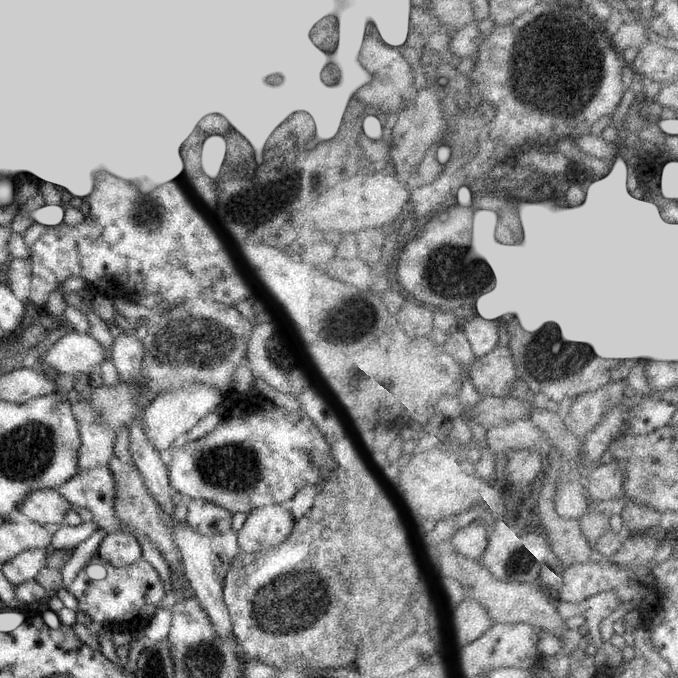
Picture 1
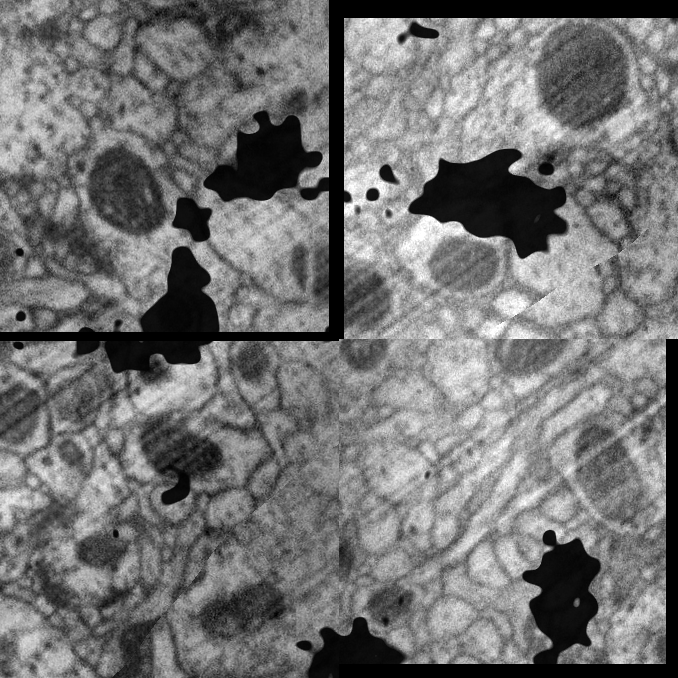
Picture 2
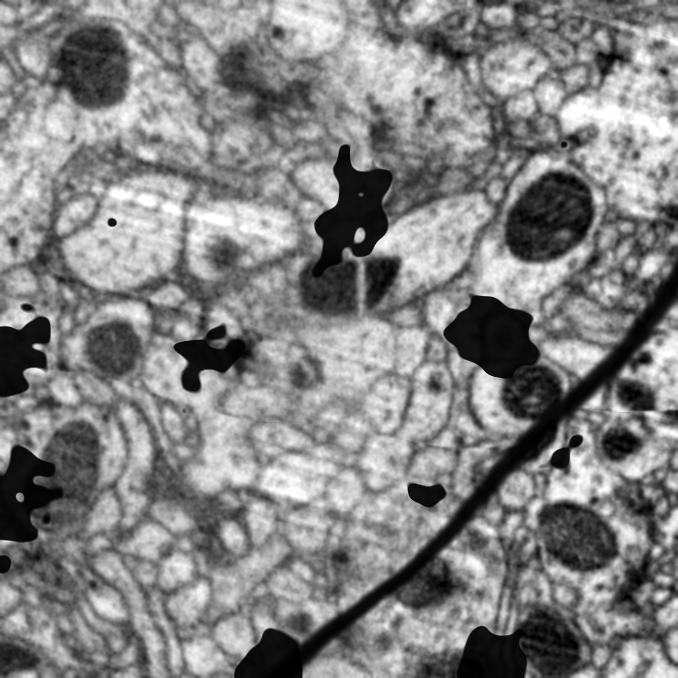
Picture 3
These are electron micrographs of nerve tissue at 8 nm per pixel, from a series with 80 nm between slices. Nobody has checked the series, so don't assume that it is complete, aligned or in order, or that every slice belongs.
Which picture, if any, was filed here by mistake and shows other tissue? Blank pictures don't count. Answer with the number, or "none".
none

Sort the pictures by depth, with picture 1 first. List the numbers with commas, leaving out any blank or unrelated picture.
1, 2, 3

